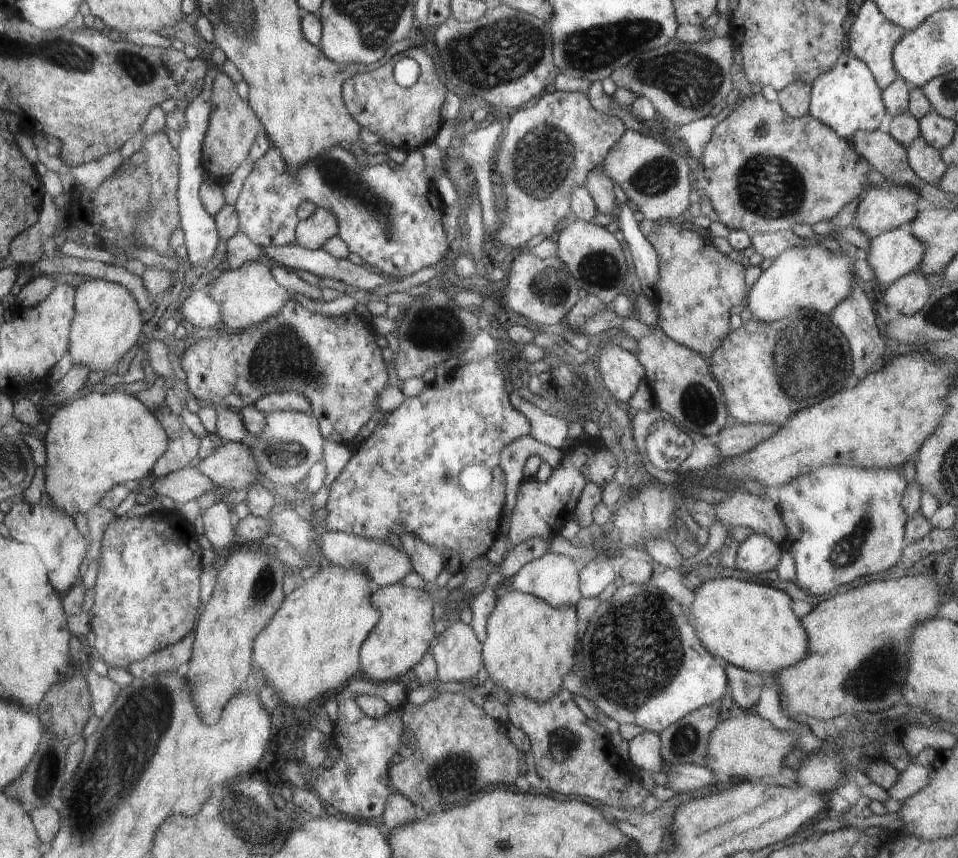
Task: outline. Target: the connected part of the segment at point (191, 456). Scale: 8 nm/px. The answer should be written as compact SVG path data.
M166 403L154 409L154 412L168 433L169 448L157 460L151 475L154 478L163 478L171 472L181 471L184 467L196 467L201 440L192 434L180 415L170 411Z

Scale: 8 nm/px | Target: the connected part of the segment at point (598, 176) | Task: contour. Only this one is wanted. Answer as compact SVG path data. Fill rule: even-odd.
M597 167L587 174L585 187L594 199L597 212L606 216L616 216L620 206L614 195L614 185L602 168Z

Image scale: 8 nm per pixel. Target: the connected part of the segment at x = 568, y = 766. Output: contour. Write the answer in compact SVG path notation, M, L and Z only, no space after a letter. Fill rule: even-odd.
M562 689L552 700L547 703L538 703L522 695L512 695L506 700L509 712L509 721L520 728L530 739L532 769L543 779L548 780L549 788L554 792L560 792L564 796L582 796L590 798L590 802L623 808L625 805L640 808L640 804L651 793L640 784L640 776L636 774L628 762L624 762L617 755L612 740L606 740L604 736L596 734L591 726L590 720L576 704L574 696L568 689Z

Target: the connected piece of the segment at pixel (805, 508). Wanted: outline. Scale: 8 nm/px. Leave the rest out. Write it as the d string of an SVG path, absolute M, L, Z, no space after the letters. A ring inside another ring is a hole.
M834 466L834 468L818 468L818 470L810 471L806 475L793 480L790 485L776 489L774 493L777 495L780 513L785 521L785 527L788 529L786 538L788 550L795 562L795 583L800 587L800 590L806 595L820 596L820 594L828 594L828 592L832 592L832 590L836 590L840 586L846 586L856 578L884 572L888 568L892 568L900 560L902 546L904 546L902 542L904 542L905 538L902 538L902 534L905 534L904 518L907 517L904 508L902 508L902 494L905 494L904 488L906 488L906 482L904 482L902 470L860 470L860 468Z

